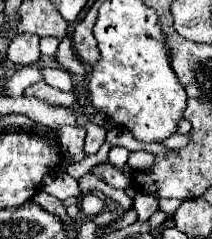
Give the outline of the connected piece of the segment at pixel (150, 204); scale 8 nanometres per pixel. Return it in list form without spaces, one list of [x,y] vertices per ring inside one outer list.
[[[140,192],[140,206],[134,204],[134,208],[138,208],[138,220],[146,222],[158,210],[158,200],[144,194],[144,192]]]

